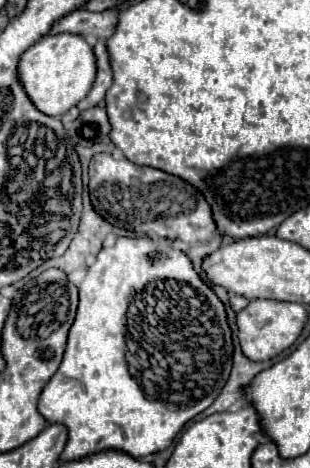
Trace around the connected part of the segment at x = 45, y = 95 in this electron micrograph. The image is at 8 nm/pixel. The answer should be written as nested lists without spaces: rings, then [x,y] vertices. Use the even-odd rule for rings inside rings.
[[[57,34],[41,38],[23,52],[17,64],[17,78],[39,112],[59,118],[87,96],[95,80],[95,70],[93,50],[81,36]]]

